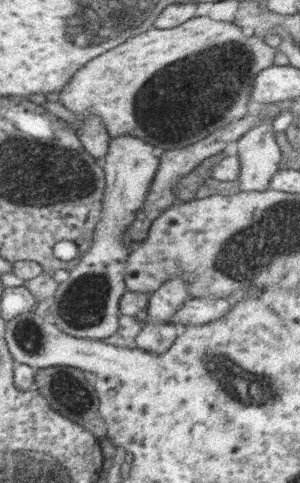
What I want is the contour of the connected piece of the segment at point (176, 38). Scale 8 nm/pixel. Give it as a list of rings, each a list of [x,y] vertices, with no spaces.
[[[198,16],[177,25],[172,28],[151,28],[143,33],[136,33],[127,38],[121,45],[114,47],[103,54],[103,57],[97,57],[91,61],[91,65],[85,65],[73,74],[71,83],[68,83],[59,93],[61,103],[67,111],[73,113],[75,117],[86,119],[87,116],[99,116],[103,125],[111,138],[124,136],[129,134],[138,138],[146,138],[146,133],[139,129],[135,119],[135,98],[141,88],[161,69],[165,69],[167,65],[173,65],[189,55],[201,53],[216,45],[223,43],[231,43],[243,41],[245,39],[244,30],[240,29],[237,24],[217,21],[209,18],[209,16]]]

